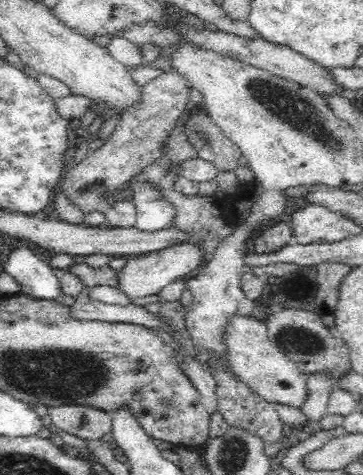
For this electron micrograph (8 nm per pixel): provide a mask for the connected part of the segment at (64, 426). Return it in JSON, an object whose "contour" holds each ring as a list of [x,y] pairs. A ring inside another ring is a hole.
{"contour":[[[60,402],[46,407],[55,429],[65,430],[74,436],[94,440],[112,430],[111,413],[99,406],[83,402]]]}

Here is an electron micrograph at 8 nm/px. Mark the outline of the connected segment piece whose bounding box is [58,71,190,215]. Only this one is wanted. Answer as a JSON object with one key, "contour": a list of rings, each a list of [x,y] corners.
{"contour":[[[167,71],[139,88],[136,99],[124,106],[121,120],[115,126],[107,143],[83,162],[63,170],[58,186],[66,194],[68,205],[81,213],[96,212],[106,202],[106,194],[116,192],[130,174],[165,159],[165,148],[171,129],[176,126],[182,110],[189,100],[188,83],[172,71]]]}

